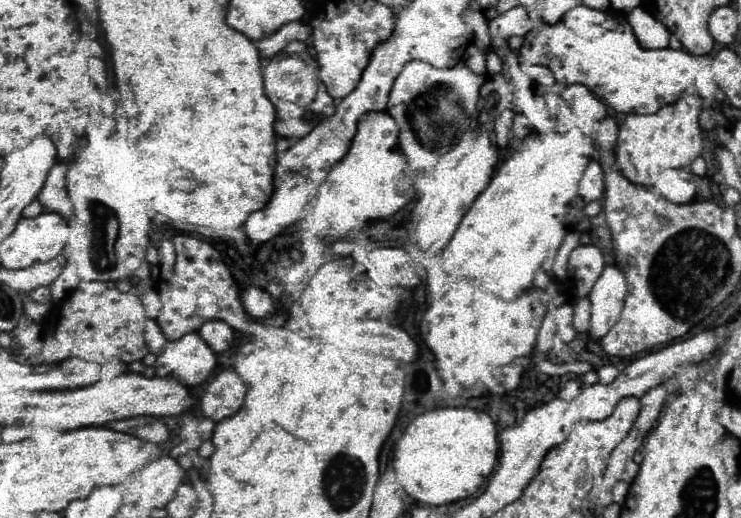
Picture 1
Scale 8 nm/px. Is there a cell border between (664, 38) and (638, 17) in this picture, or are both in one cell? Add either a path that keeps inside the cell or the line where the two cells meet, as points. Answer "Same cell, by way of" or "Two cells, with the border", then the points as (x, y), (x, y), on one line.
Same cell, by way of (645, 37)

